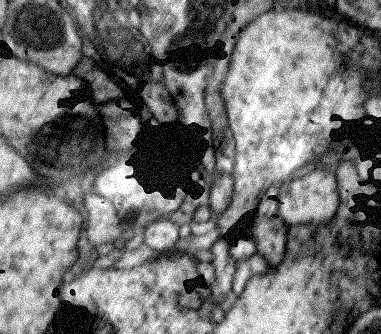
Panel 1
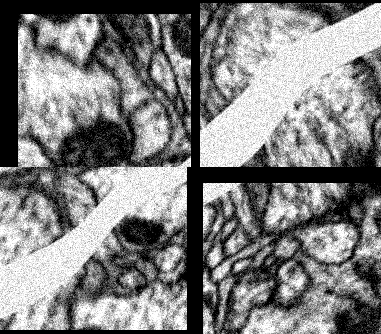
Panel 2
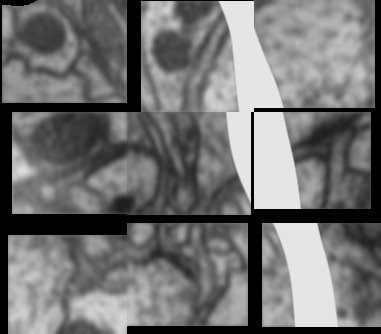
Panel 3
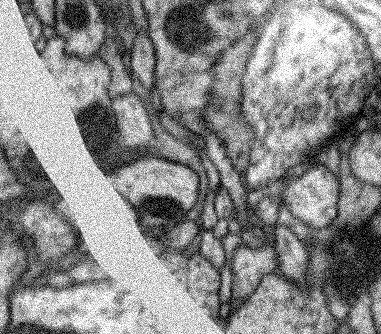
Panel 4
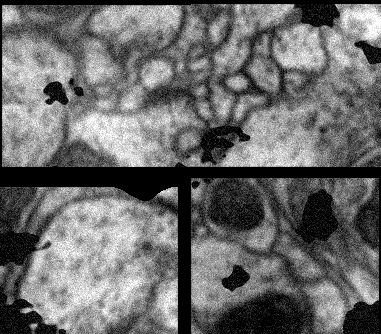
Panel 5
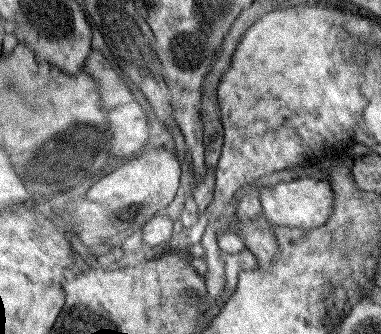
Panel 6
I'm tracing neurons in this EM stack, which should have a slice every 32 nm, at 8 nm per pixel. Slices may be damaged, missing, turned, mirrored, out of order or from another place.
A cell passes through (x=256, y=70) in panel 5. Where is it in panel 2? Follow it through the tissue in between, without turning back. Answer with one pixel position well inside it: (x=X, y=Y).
(x=293, y=285)

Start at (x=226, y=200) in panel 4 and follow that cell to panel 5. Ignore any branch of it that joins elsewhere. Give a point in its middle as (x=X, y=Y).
(x=218, y=28)

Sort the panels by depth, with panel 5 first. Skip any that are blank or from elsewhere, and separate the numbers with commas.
5, 1, 6, 3, 2, 4

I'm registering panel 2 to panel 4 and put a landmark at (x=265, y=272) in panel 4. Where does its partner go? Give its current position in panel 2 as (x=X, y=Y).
(x=257, y=305)

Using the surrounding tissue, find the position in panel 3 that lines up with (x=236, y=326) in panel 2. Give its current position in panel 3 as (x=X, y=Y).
(x=217, y=288)

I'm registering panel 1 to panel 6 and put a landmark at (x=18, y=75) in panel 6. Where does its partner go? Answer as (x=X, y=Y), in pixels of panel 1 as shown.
(x=10, y=78)

